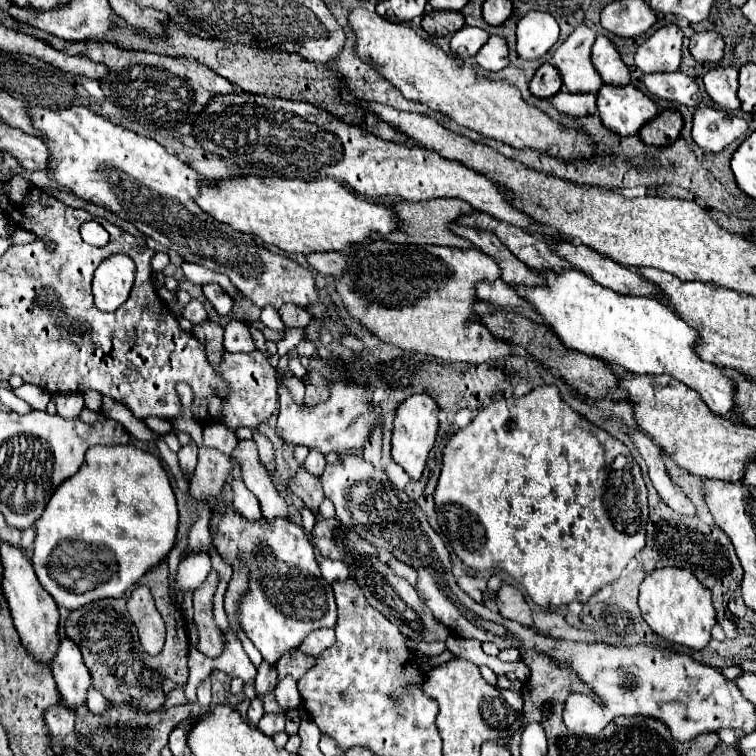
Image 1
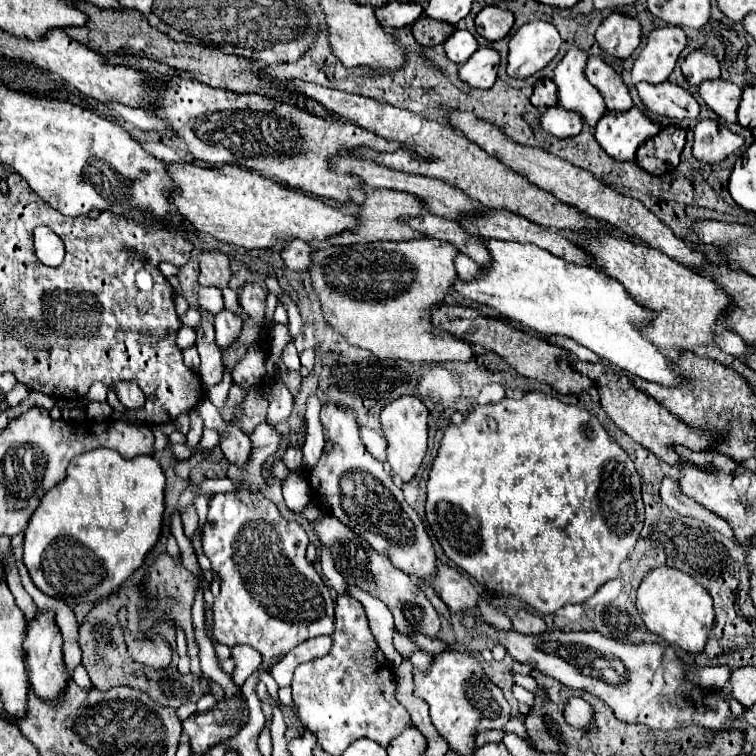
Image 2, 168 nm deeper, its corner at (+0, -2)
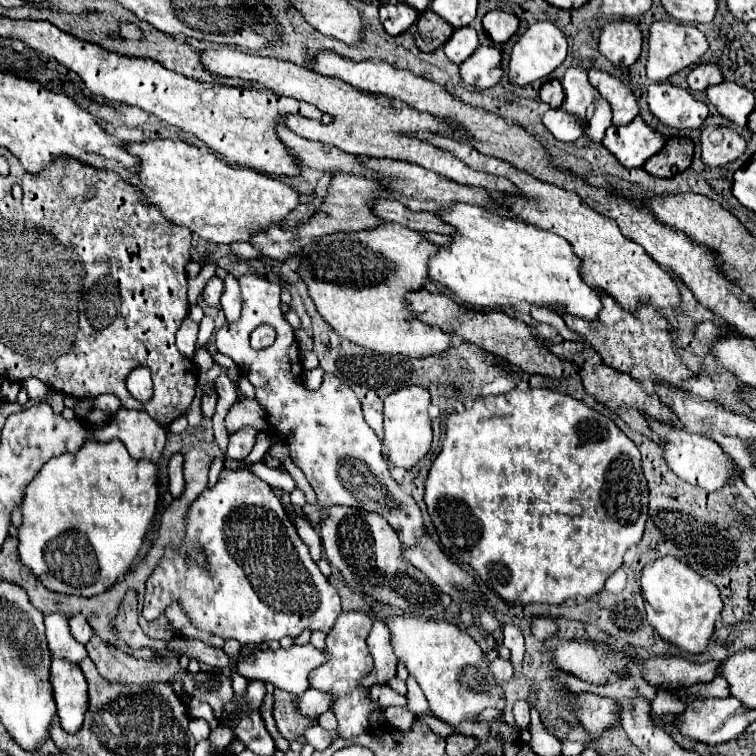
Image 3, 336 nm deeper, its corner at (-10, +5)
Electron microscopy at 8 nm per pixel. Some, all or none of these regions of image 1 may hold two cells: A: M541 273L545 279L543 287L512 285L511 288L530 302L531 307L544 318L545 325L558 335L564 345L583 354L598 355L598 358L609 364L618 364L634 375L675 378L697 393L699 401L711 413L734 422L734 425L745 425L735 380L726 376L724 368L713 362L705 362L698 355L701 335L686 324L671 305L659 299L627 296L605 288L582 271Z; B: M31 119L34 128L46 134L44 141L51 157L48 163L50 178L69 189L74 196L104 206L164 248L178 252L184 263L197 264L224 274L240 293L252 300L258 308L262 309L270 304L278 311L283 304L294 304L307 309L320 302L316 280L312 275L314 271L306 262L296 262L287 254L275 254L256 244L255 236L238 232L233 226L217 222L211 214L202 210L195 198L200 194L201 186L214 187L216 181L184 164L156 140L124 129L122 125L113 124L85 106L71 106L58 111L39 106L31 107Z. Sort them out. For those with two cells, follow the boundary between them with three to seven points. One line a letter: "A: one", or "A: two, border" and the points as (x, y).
A: one
B: one

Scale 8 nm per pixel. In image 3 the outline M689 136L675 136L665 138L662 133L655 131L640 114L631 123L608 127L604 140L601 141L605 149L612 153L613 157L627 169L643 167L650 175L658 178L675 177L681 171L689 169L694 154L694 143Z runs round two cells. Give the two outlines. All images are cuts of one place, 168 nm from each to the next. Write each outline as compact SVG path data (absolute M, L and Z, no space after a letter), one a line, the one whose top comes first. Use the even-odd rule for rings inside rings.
M638 114L627 125L610 125L601 143L620 164L633 169L643 167L648 158L662 150L666 141L662 133L655 131Z
M689 136L667 138L662 150L648 158L643 169L654 177L675 177L675 175L691 166L695 149L692 142Z

